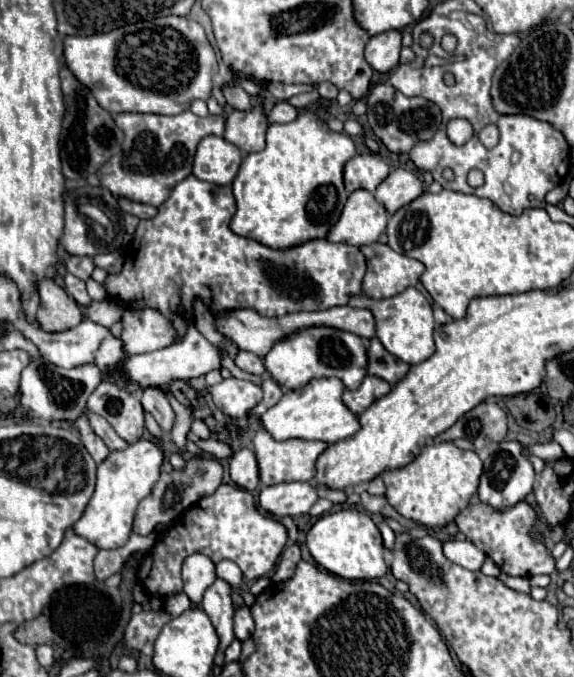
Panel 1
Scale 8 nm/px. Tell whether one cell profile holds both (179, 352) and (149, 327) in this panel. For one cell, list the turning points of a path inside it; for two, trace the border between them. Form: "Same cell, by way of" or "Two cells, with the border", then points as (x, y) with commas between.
Two cells, with the border (126, 356), (156, 351), (157, 349), (163, 349), (163, 347), (168, 347), (169, 345), (172, 345), (176, 342)

